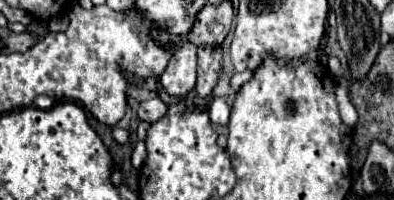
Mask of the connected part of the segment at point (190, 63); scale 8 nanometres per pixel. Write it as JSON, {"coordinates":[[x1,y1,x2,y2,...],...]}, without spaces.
{"coordinates":[[186,41,184,47,172,53,168,67,160,75,160,83,168,95,184,99,196,87,196,51,198,47]]}

